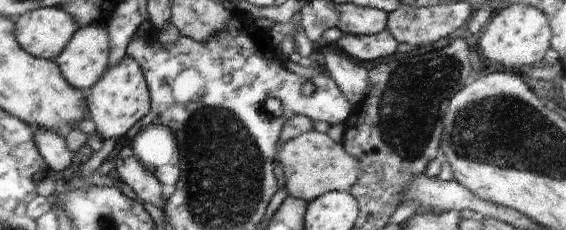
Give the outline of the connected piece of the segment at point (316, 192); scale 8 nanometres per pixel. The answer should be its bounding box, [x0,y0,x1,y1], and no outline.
[276,130,360,204]

